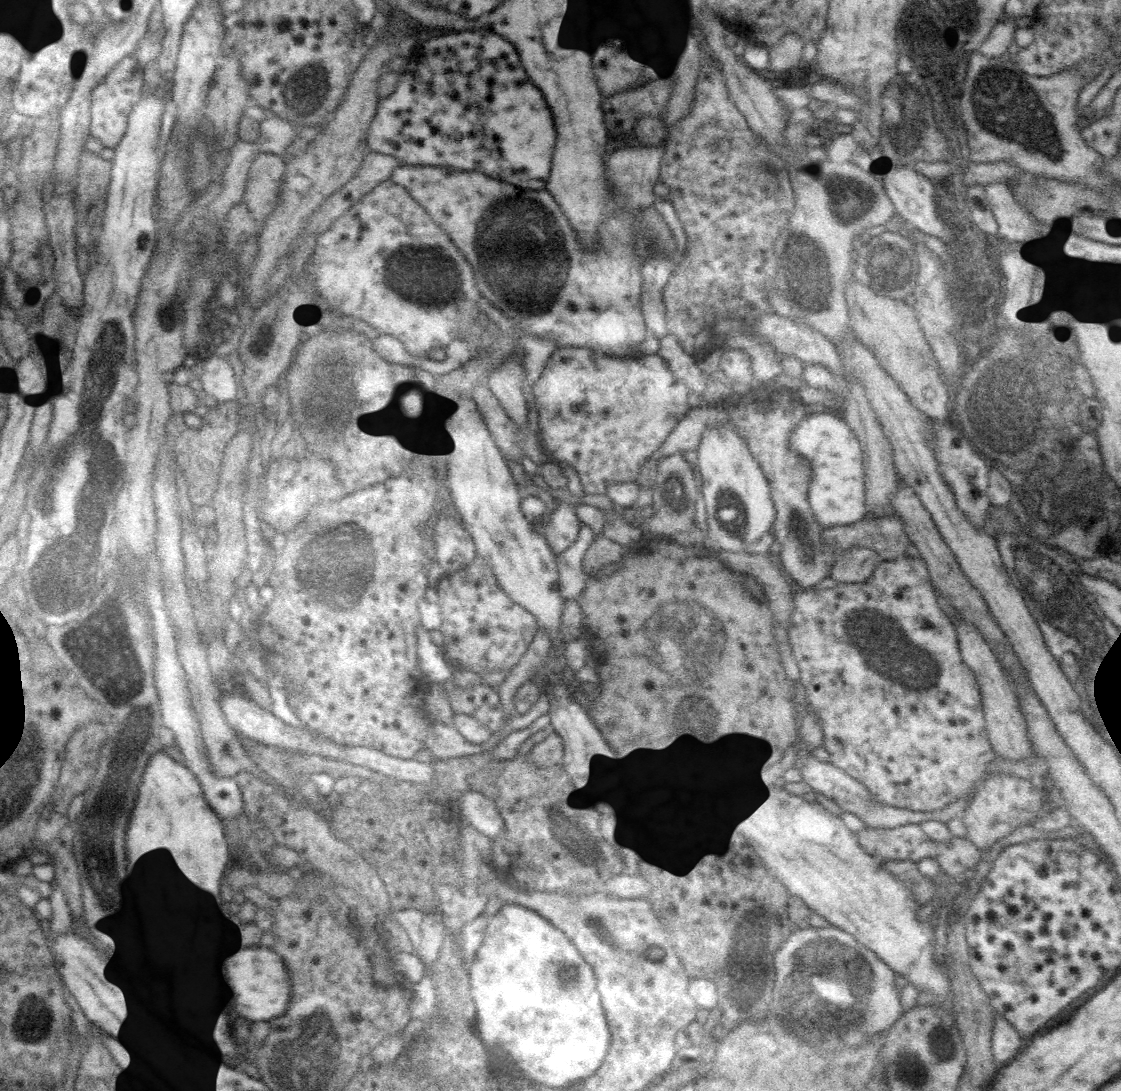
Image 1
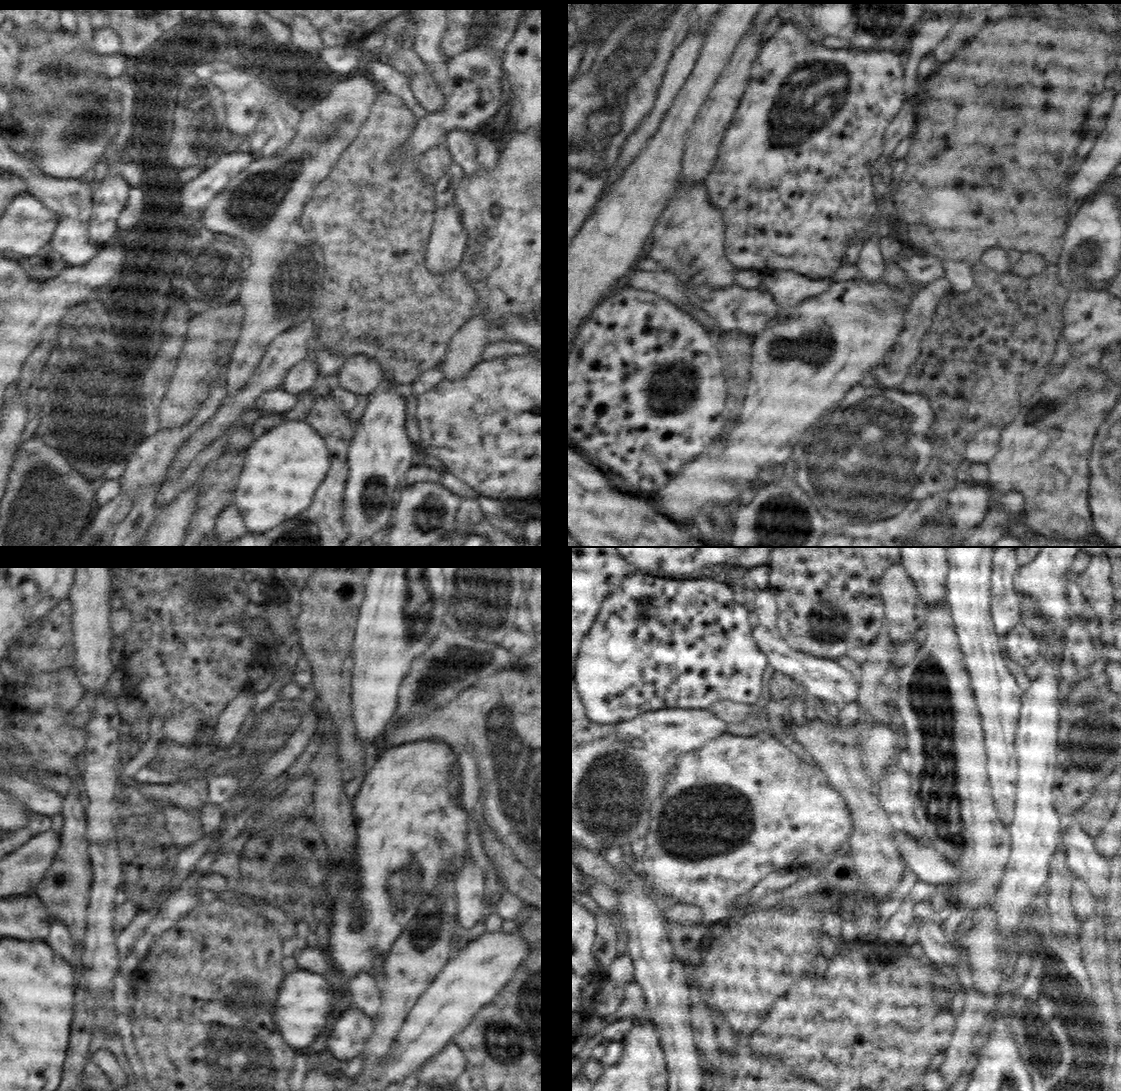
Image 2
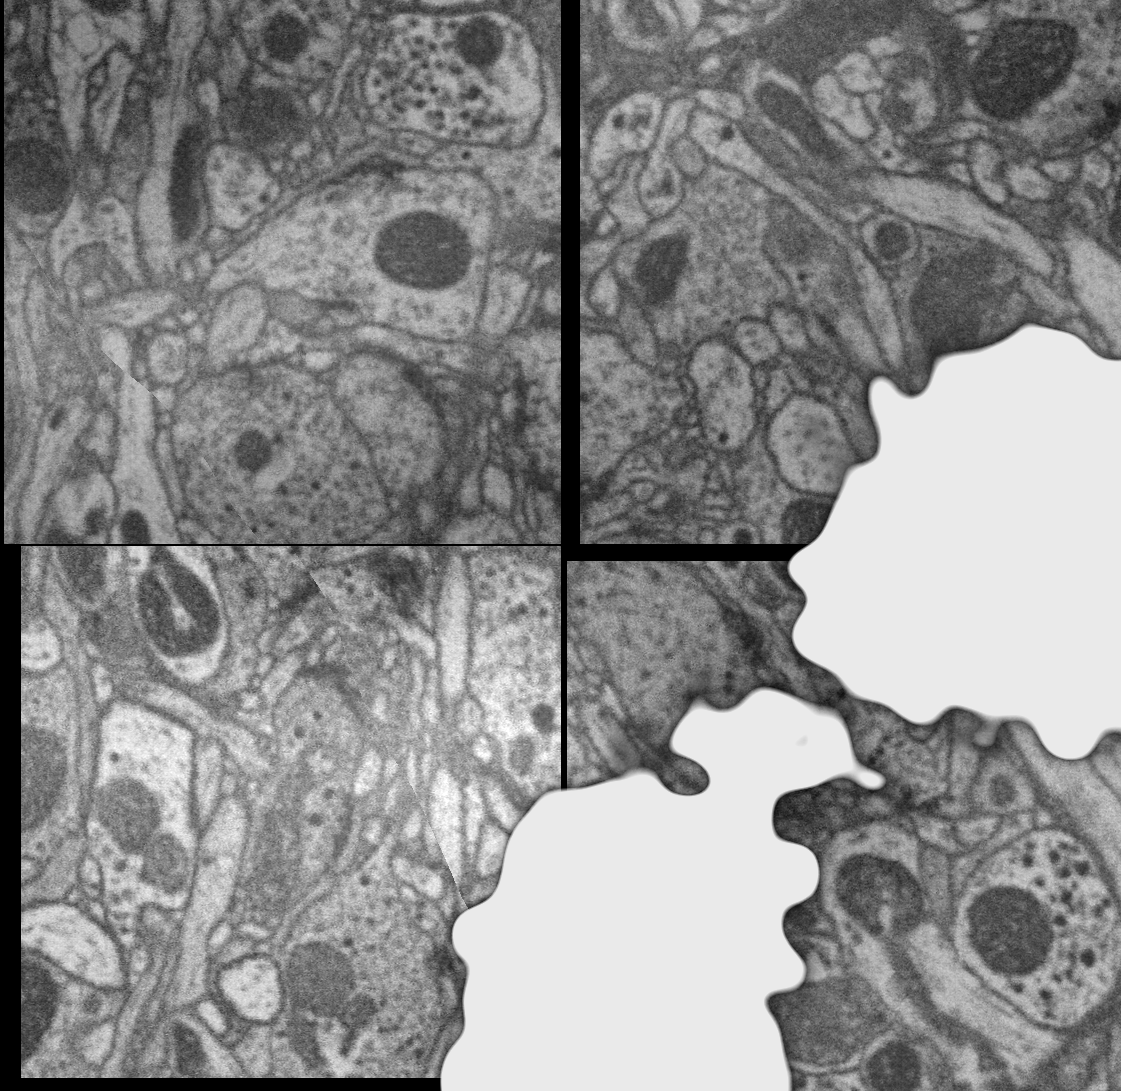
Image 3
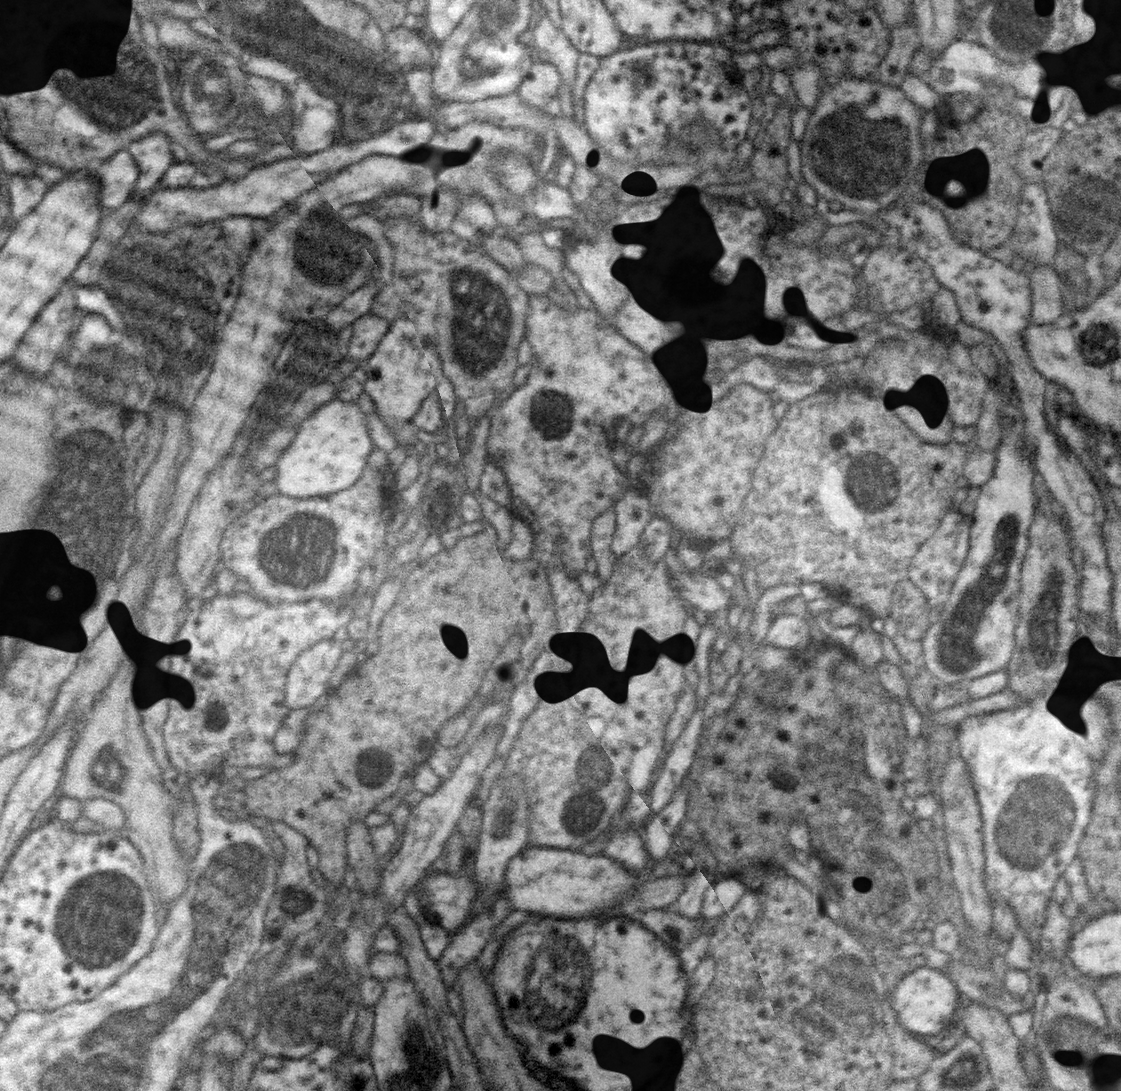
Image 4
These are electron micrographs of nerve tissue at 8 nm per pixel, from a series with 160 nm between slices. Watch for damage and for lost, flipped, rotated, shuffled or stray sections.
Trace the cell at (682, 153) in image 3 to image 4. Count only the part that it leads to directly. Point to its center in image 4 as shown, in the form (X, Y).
(437, 212)

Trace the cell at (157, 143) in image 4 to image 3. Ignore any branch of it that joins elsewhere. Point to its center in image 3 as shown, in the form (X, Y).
(986, 160)

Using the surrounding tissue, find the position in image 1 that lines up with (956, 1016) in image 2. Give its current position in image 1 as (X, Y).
(175, 468)

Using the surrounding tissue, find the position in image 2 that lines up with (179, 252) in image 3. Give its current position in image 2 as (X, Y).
(945, 819)

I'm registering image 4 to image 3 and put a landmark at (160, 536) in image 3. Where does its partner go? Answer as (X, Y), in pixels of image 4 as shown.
(983, 536)

